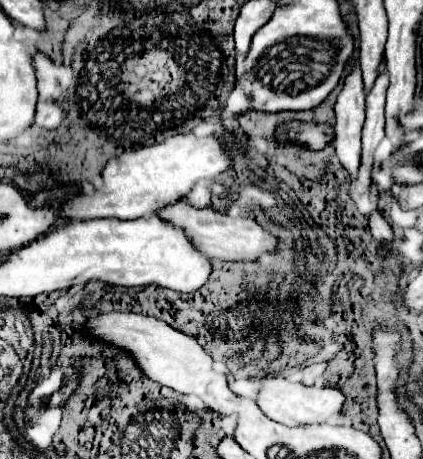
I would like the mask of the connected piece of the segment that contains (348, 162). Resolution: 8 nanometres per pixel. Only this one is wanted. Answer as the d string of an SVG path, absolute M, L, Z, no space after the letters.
M354 67L352 73L344 79L342 93L336 101L336 127L334 127L334 145L336 155L342 167L354 179L360 169L362 155L362 127L366 119L366 97L362 87L360 69Z

